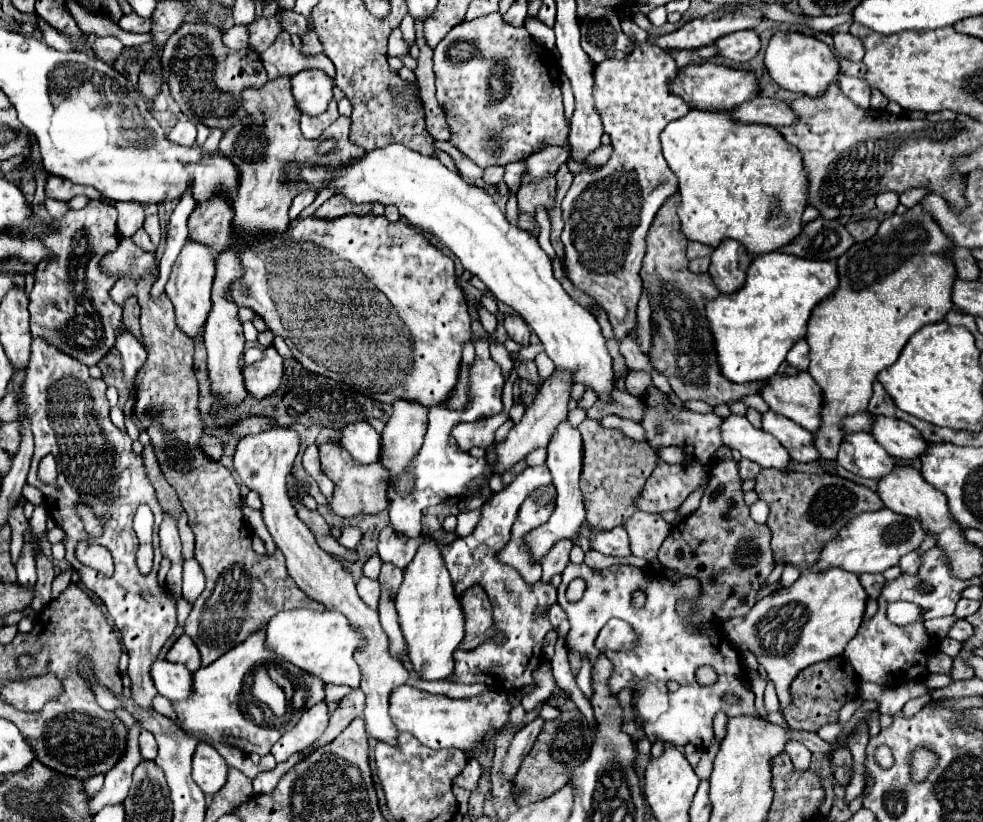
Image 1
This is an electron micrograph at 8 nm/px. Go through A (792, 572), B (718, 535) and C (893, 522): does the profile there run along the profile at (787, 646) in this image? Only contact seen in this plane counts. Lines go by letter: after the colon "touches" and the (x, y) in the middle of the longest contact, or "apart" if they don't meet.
A: touches (794, 581)
B: touches (741, 616)
C: touches (836, 566)

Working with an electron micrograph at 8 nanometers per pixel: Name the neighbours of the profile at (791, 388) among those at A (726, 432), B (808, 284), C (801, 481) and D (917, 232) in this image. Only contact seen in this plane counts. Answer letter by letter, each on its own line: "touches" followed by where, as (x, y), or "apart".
A: apart
B: touches (768, 377)
C: apart
D: touches (821, 397)

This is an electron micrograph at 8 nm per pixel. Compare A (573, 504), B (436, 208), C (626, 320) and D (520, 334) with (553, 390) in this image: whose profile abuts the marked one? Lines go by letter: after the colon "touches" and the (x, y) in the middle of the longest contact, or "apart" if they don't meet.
A: touches (555, 432)
B: touches (566, 372)
C: apart
D: apart

